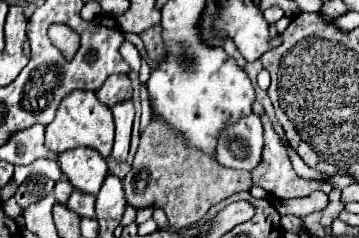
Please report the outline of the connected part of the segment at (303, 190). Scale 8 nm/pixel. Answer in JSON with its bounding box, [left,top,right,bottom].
[252,113,330,199]

